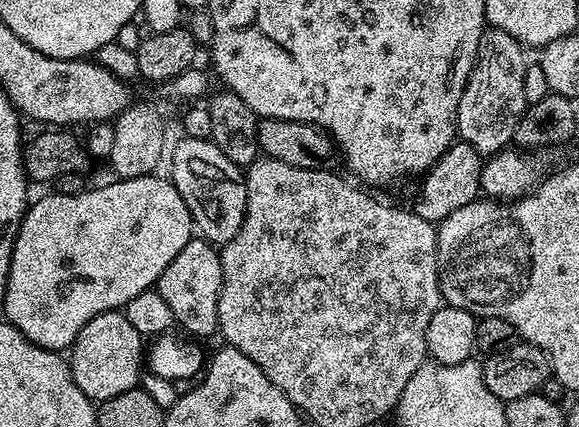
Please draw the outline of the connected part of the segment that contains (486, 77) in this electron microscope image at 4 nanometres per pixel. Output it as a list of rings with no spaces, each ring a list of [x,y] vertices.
[[[488,29],[480,39],[476,63],[462,93],[462,101],[458,101],[456,134],[481,157],[497,155],[515,140],[518,125],[528,109],[522,81],[530,63],[524,60],[524,54],[525,48],[517,39],[510,37],[510,33]]]

